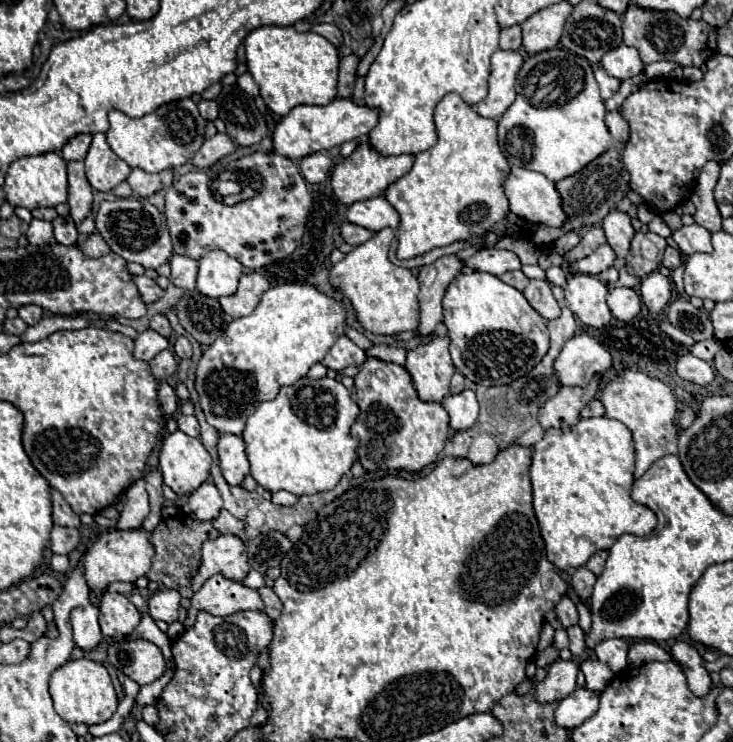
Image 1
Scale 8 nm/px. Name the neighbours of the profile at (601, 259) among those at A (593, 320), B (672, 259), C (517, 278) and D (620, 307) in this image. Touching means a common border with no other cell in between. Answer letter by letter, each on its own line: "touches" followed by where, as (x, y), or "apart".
A: touches (583, 272)
B: apart
C: apart
D: apart

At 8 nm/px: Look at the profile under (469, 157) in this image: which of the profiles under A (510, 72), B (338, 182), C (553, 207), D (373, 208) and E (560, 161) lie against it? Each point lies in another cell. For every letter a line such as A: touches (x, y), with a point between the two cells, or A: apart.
A: touches (483, 116)
B: touches (401, 176)
C: touches (504, 190)
D: touches (393, 208)
E: touches (499, 144)

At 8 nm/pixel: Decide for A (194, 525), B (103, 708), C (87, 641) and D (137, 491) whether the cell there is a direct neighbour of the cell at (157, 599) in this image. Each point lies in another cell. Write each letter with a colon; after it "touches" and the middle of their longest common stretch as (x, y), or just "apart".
A: touches (168, 589)
B: apart
C: apart
D: apart

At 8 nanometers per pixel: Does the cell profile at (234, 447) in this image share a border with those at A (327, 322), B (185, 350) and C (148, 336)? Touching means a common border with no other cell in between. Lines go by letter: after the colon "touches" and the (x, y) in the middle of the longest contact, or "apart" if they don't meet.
A: touches (231, 432)
B: apart
C: apart

